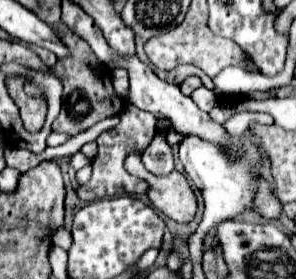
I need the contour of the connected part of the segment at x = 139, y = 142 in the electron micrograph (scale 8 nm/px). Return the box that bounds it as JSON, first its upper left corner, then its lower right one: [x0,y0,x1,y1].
[76,106,156,202]

